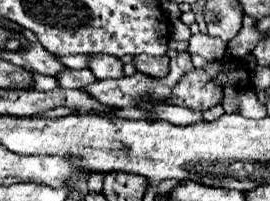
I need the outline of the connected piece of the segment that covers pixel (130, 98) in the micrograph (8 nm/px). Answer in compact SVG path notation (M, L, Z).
M179 52L175 58L171 58L171 70L165 80L151 80L149 76L135 72L129 78L95 80L83 90L97 102L107 106L137 106L147 100L167 98L171 94L171 88L179 82L179 76L183 76L183 72L189 72L191 68L191 56L187 52Z

